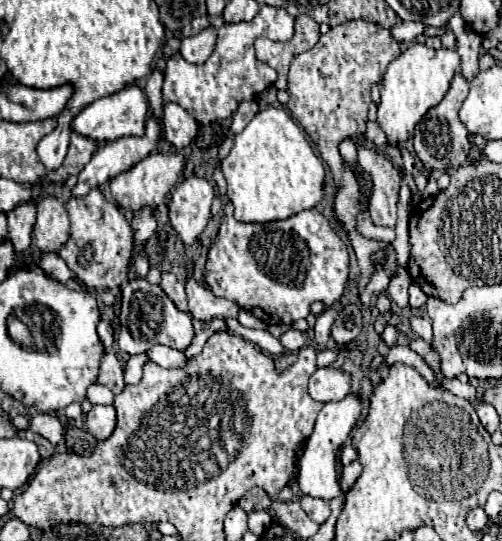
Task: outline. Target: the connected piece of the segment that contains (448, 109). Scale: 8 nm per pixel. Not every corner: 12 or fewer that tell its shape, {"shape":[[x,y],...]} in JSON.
{"shape":[[452,78],[442,102],[416,124],[414,150],[424,166],[446,170],[472,150],[458,118],[468,80]]}

